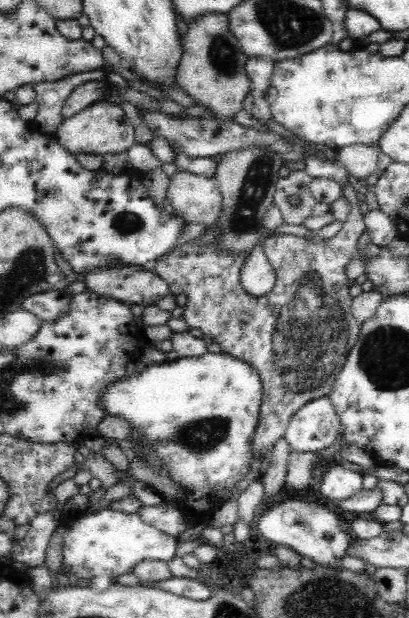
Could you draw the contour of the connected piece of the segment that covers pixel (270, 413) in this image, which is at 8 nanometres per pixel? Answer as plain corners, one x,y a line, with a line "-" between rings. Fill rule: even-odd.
346,185
341,194
349,200
351,211
348,220
343,223
342,230
336,236
320,241
292,234
263,237
262,249
276,275
272,290
264,296
252,296
242,290
240,266
245,260
242,255
230,257
224,251
216,251
208,245
196,247
196,243
190,241
176,247
169,255
164,255
155,262
156,276
168,283
171,294
174,297
184,294
186,297
180,319
186,321
188,330
198,329
202,336
217,342
222,352
250,364
259,372
263,395
259,423
251,440
254,457
262,456
266,450
273,448
274,443
283,438
289,420
301,406
312,399
326,397
346,363
349,350
358,338
360,323
351,311
353,296
350,295
350,278
346,276
345,268
355,254
358,237
366,229
364,217
359,214
356,203
358,193
354,187

